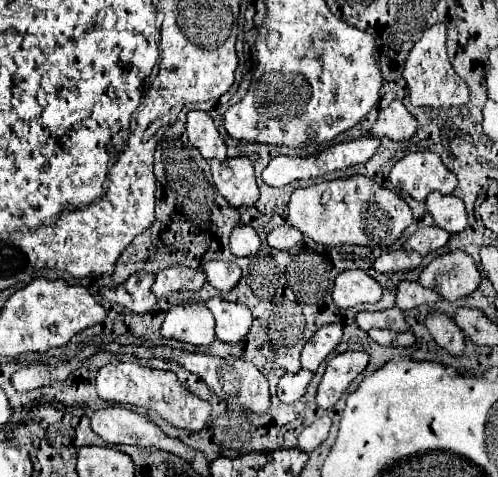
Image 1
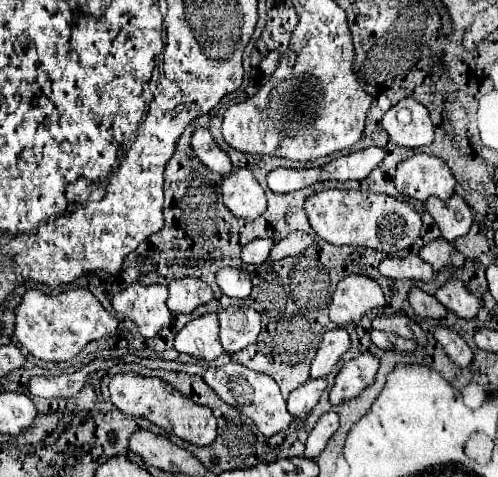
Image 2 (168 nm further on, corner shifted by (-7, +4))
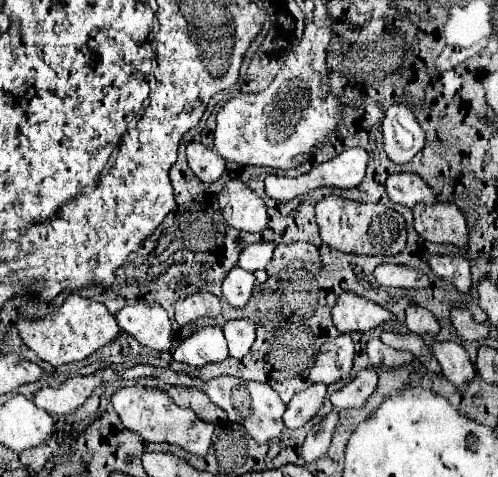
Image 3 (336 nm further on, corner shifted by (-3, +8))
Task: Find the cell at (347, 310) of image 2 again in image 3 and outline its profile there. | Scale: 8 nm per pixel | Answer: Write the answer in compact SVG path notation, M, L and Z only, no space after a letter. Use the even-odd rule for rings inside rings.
M344 292L332 308L332 320L342 334L350 334L368 332L384 324L394 324L396 316L362 296Z

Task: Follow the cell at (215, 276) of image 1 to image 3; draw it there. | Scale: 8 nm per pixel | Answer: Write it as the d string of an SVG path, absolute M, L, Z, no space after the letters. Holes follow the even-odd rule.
M232 268L232 272L224 278L222 290L224 298L234 308L244 308L252 296L252 290L256 286L256 278L252 272L244 272L242 268Z

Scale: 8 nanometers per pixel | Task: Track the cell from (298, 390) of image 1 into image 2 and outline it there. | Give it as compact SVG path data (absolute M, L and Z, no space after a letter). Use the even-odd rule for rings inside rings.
M308 378L300 388L292 390L290 398L288 398L290 414L292 416L308 414L316 406L316 402L318 402L318 398L320 398L324 388L326 388L324 378Z

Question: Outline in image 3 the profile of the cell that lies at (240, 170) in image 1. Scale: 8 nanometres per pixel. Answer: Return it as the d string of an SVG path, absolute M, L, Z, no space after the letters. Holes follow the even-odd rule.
M230 180L218 196L220 210L228 226L244 232L264 232L268 224L264 200L240 180Z

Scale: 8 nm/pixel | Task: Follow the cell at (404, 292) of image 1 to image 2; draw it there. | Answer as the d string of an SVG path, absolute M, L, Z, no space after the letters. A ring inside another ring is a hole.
M412 288L408 294L408 300L414 308L416 316L426 316L426 318L444 318L448 314L448 310L432 296L422 292L420 288Z

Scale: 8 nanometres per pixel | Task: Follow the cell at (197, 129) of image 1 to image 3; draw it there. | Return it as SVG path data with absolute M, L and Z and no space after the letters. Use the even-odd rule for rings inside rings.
M190 142L186 146L186 156L192 172L206 184L220 180L226 170L226 160L220 158L216 150L206 148L204 144Z

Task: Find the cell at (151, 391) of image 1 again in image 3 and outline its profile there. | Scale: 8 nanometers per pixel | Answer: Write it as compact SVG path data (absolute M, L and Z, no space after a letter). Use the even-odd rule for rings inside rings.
M142 386L122 388L112 396L112 404L114 404L114 410L118 412L122 424L128 430L140 434L144 440L176 444L194 456L208 454L210 440L214 434L214 424L202 422L192 410L176 406L166 392L162 392L158 388L142 388Z

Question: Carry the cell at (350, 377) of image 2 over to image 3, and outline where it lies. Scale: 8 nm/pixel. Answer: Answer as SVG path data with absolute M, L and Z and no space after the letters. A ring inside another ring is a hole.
M364 368L342 390L334 392L330 396L330 402L338 412L348 408L362 408L366 400L376 392L376 384L378 384L376 372L372 368Z

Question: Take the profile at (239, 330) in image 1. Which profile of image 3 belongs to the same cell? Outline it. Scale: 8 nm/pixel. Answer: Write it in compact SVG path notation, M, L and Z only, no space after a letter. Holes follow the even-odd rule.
M232 320L232 322L226 322L222 330L228 340L230 356L238 360L248 354L248 350L256 340L256 324L252 320Z

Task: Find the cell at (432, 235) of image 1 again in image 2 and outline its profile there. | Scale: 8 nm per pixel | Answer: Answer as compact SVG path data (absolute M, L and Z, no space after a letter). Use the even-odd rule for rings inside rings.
M436 238L436 240L428 242L426 246L420 248L418 254L422 260L432 264L434 270L440 270L442 266L462 266L464 264L464 256L458 254L452 248L452 244L444 238Z

